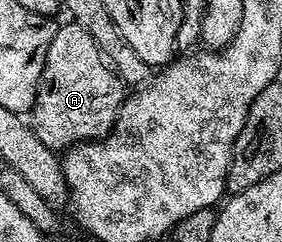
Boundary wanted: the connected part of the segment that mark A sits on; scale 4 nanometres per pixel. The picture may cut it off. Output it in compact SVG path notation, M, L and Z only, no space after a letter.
M66 21L55 30L48 45L28 124L45 146L69 149L76 143L105 139L114 128L123 98L124 84L106 62L96 41L79 23Z

